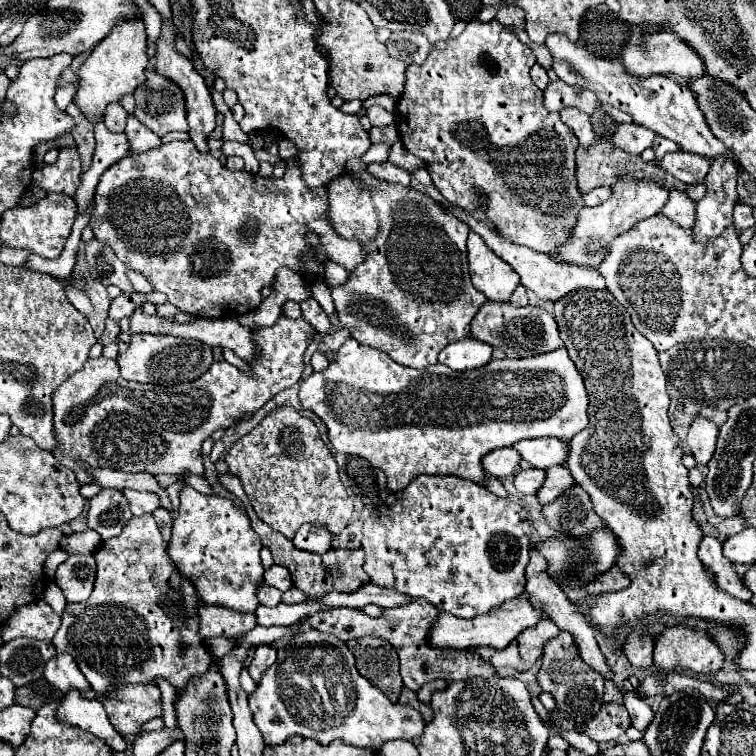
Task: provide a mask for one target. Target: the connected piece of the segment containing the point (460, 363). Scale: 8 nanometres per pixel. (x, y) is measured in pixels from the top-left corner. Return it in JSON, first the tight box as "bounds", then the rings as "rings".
{"bounds":[438,338,492,370],"rings":[[[464,338],[460,342],[448,344],[440,352],[438,362],[450,366],[452,370],[472,370],[488,364],[490,358],[492,358],[492,346],[474,338]]]}

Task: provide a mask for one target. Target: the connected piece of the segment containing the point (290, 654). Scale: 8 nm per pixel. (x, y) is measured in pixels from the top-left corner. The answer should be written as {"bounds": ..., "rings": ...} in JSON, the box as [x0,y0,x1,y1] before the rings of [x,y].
{"bounds":[250,630,424,750],"rings":[[[318,630],[296,634],[290,644],[278,650],[276,662],[264,672],[260,686],[250,694],[250,710],[254,724],[260,728],[266,746],[280,746],[286,738],[298,734],[302,738],[312,738],[320,746],[330,746],[334,740],[344,744],[364,746],[378,750],[384,742],[404,738],[412,740],[424,730],[424,718],[418,710],[408,704],[390,702],[378,688],[374,688],[358,670],[352,650],[332,634],[322,634]]]}

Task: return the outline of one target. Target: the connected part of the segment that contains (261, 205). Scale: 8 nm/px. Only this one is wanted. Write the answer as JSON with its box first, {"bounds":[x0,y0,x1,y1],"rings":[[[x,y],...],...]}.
{"bounds":[90,138,362,318],"rings":[[[188,138],[188,140],[174,140],[170,144],[162,144],[160,148],[154,148],[150,152],[144,152],[144,154],[130,154],[126,156],[124,160],[116,162],[114,166],[110,166],[104,176],[100,178],[98,186],[96,186],[96,194],[94,194],[94,212],[92,212],[92,220],[90,220],[90,226],[94,228],[94,238],[98,238],[100,242],[112,246],[112,250],[116,252],[116,256],[132,270],[144,274],[148,278],[148,282],[154,286],[156,292],[162,292],[168,296],[168,302],[174,304],[178,310],[182,312],[188,312],[188,314],[194,314],[198,318],[238,318],[242,314],[248,314],[252,310],[256,310],[262,302],[262,294],[260,290],[264,286],[270,286],[272,280],[274,280],[274,274],[278,268],[282,266],[288,266],[296,272],[302,272],[302,266],[300,266],[300,254],[310,248],[306,242],[304,242],[304,236],[308,230],[314,230],[318,236],[320,236],[320,242],[322,246],[320,248],[314,248],[318,252],[318,258],[324,262],[324,258],[330,258],[338,264],[342,264],[346,270],[352,270],[356,264],[360,264],[362,260],[362,244],[358,244],[356,240],[344,240],[340,236],[334,234],[334,230],[330,228],[328,224],[328,216],[326,216],[326,208],[328,208],[328,196],[326,196],[326,186],[324,188],[316,188],[316,190],[310,190],[310,188],[304,188],[302,180],[300,180],[300,170],[296,168],[296,162],[294,158],[290,158],[288,162],[288,170],[284,174],[284,178],[276,180],[276,178],[262,178],[258,174],[248,174],[246,170],[240,170],[240,172],[228,172],[224,168],[224,164],[214,158],[214,156],[202,156],[194,142]]]}

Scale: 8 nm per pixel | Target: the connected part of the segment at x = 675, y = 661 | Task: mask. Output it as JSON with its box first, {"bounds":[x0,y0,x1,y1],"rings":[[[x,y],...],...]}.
{"bounds":[654,624,722,674],"rings":[[[678,624],[668,628],[654,646],[654,662],[662,670],[690,668],[698,674],[714,674],[722,668],[722,654],[706,632]]]}

